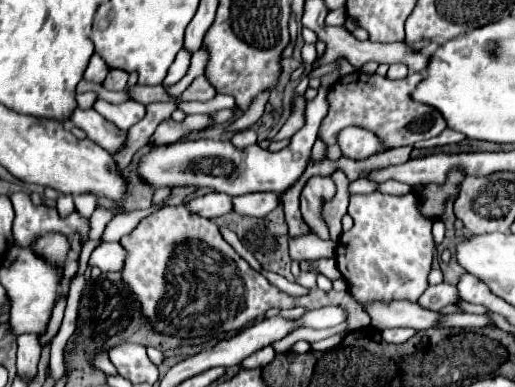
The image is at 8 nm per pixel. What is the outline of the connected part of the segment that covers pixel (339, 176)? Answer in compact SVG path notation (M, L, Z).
M333 172L331 174L335 186L337 186L337 194L323 202L323 208L321 208L321 216L329 228L329 240L337 242L339 240L339 234L341 234L341 216L347 212L347 204L349 204L349 194L347 194L347 186L349 186L349 180L343 172Z

